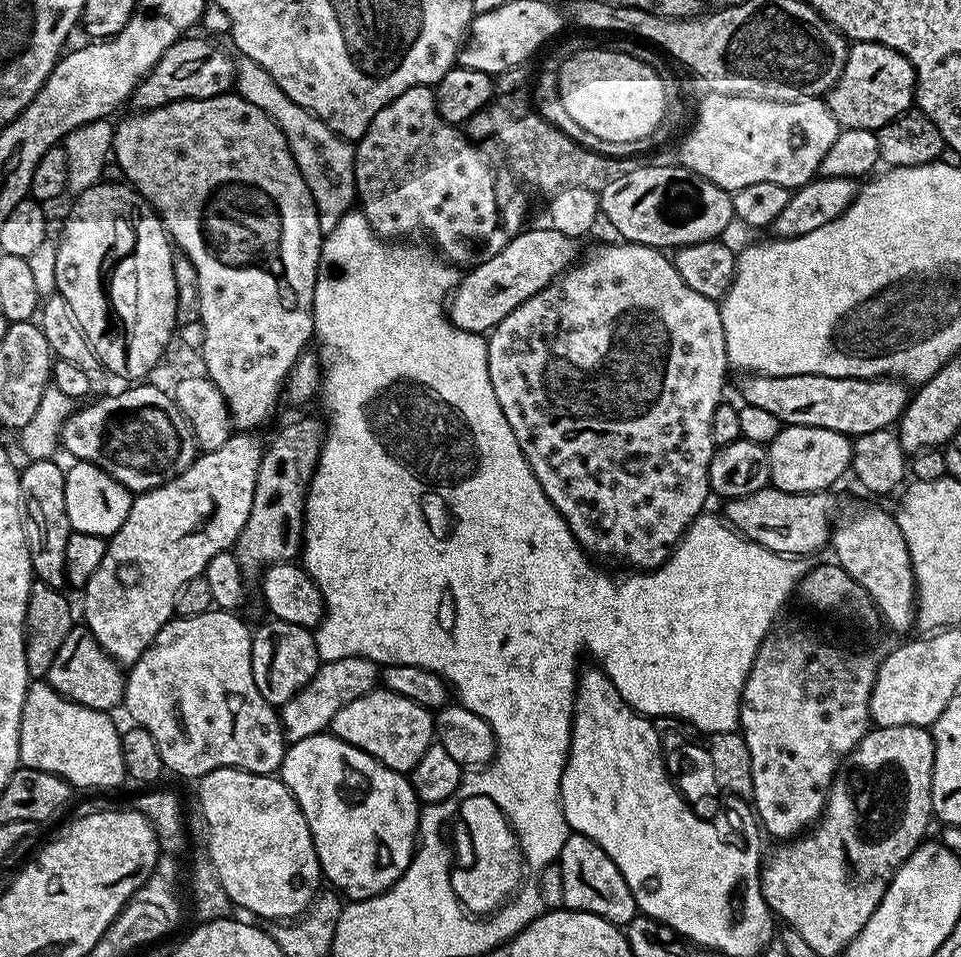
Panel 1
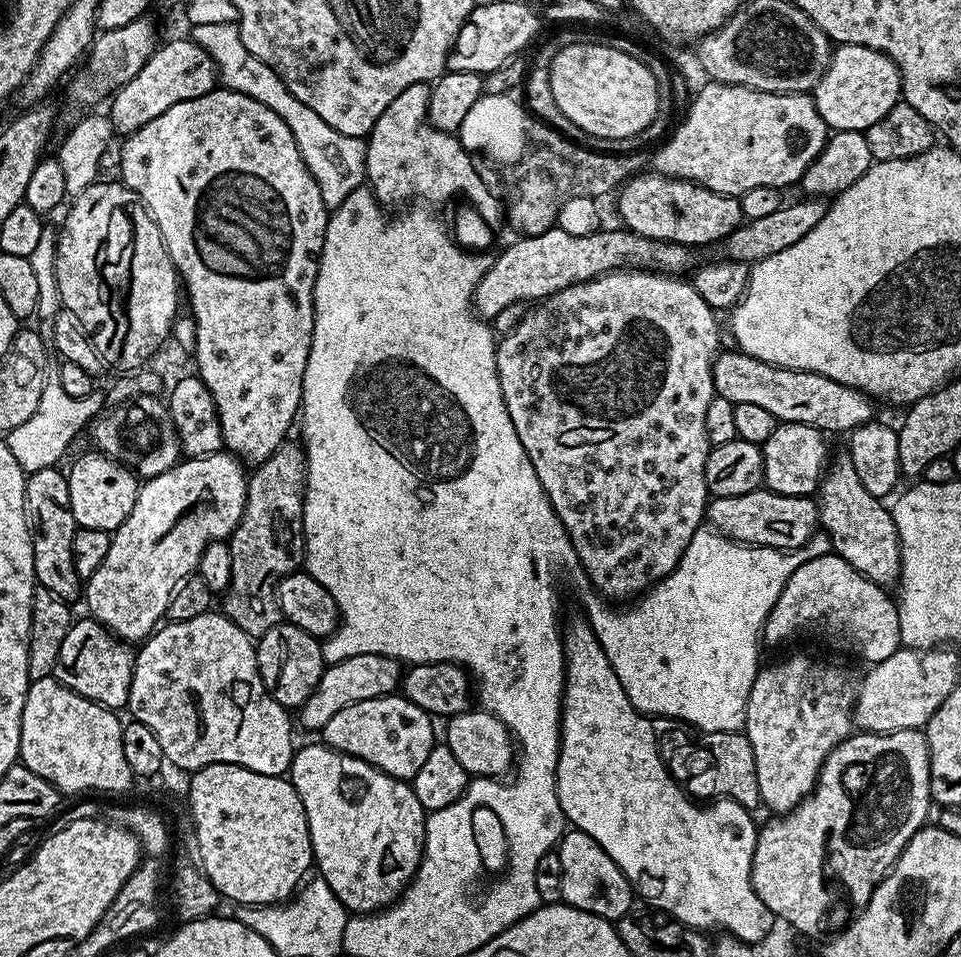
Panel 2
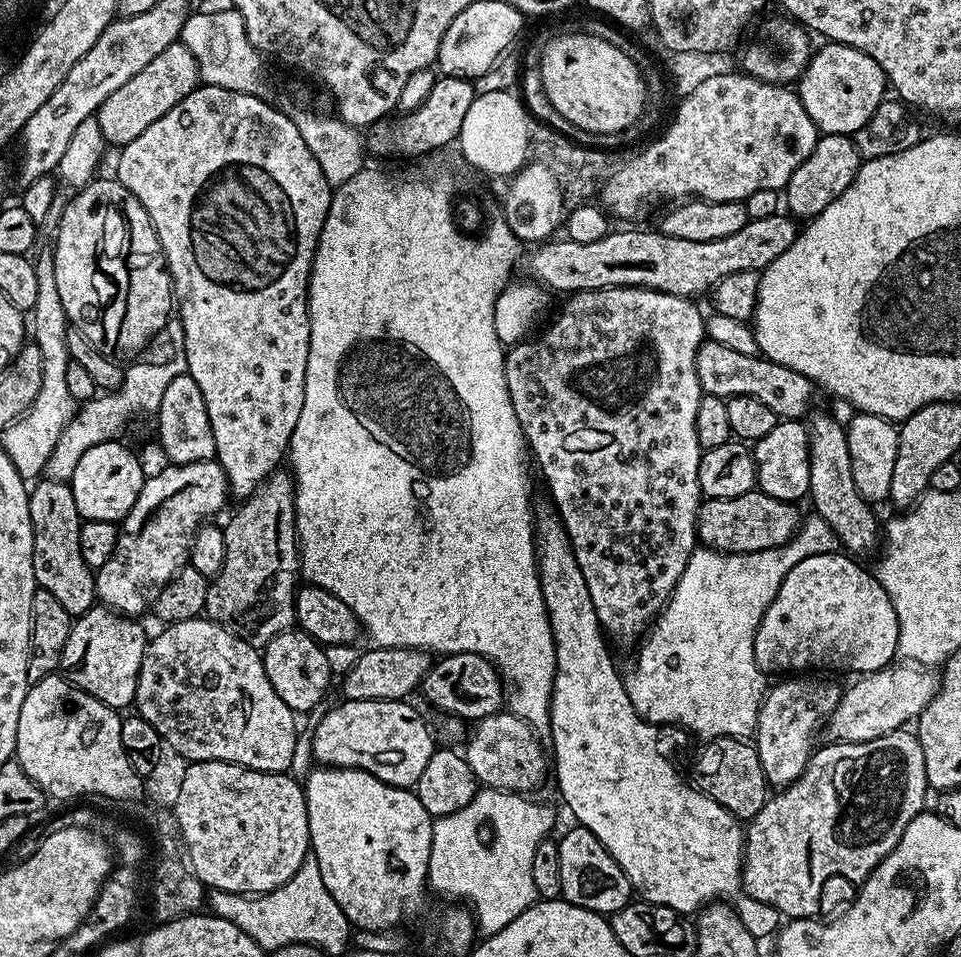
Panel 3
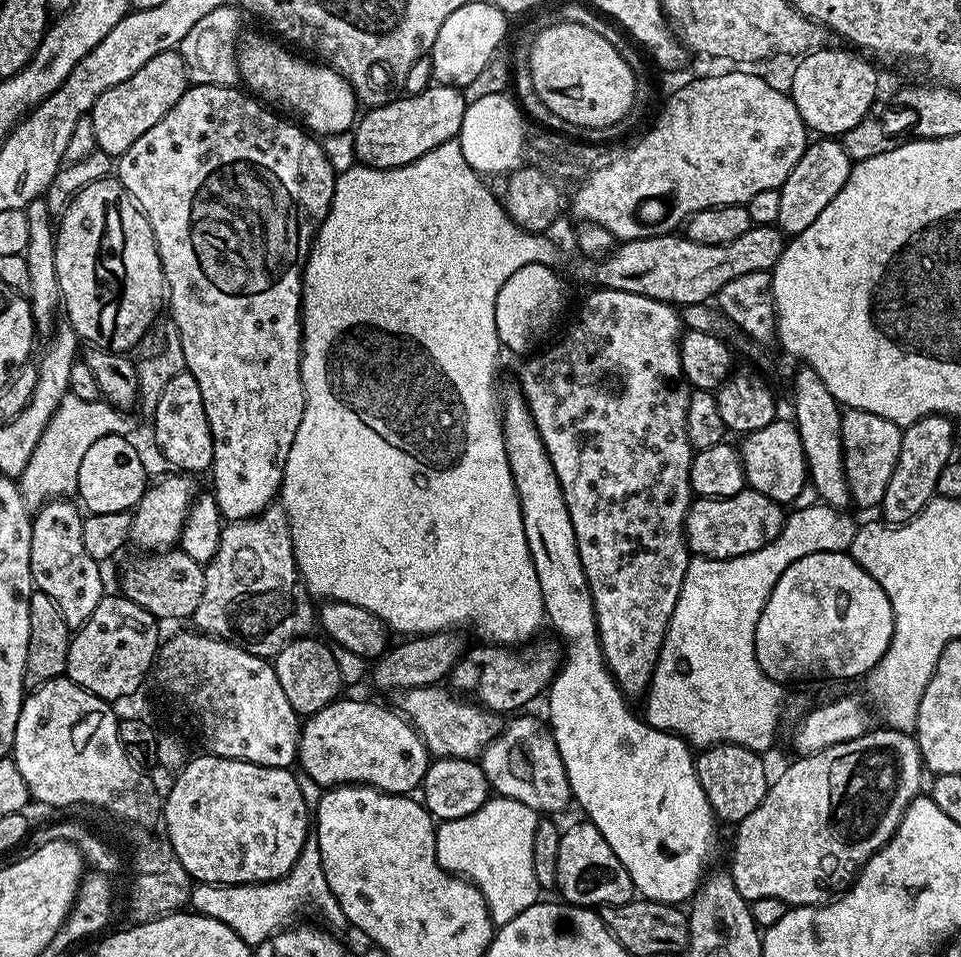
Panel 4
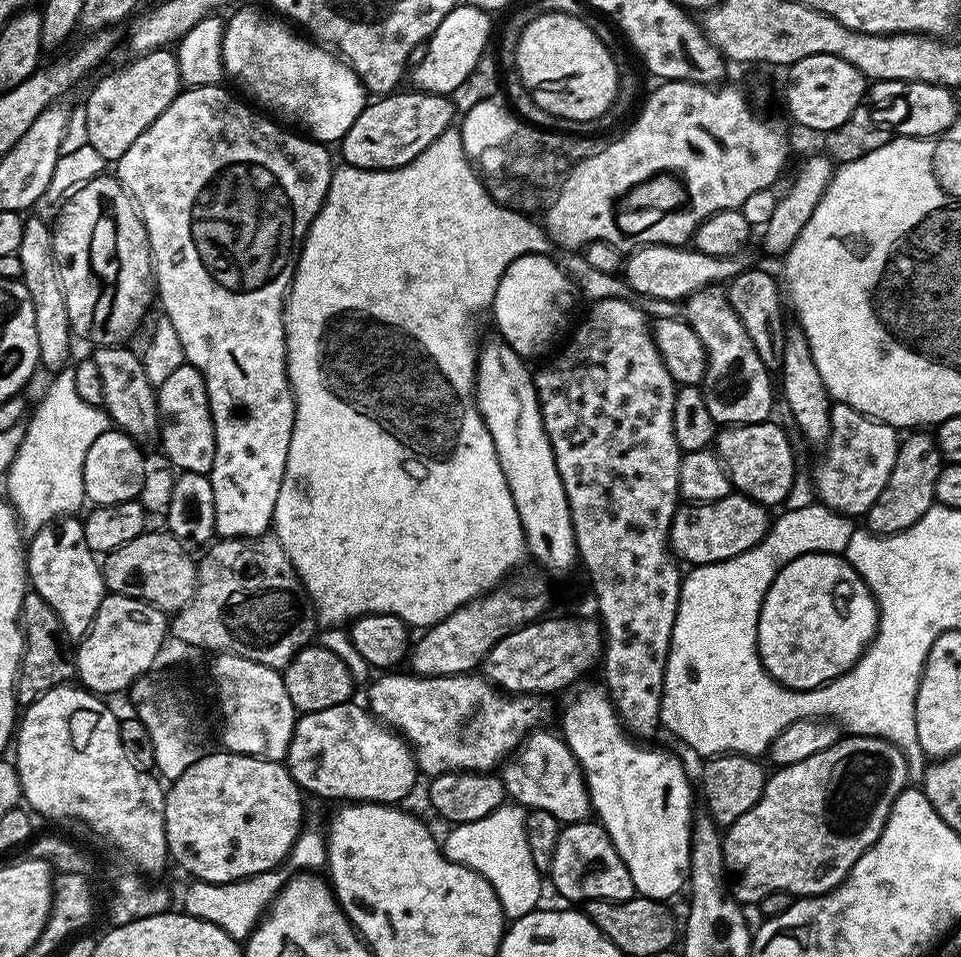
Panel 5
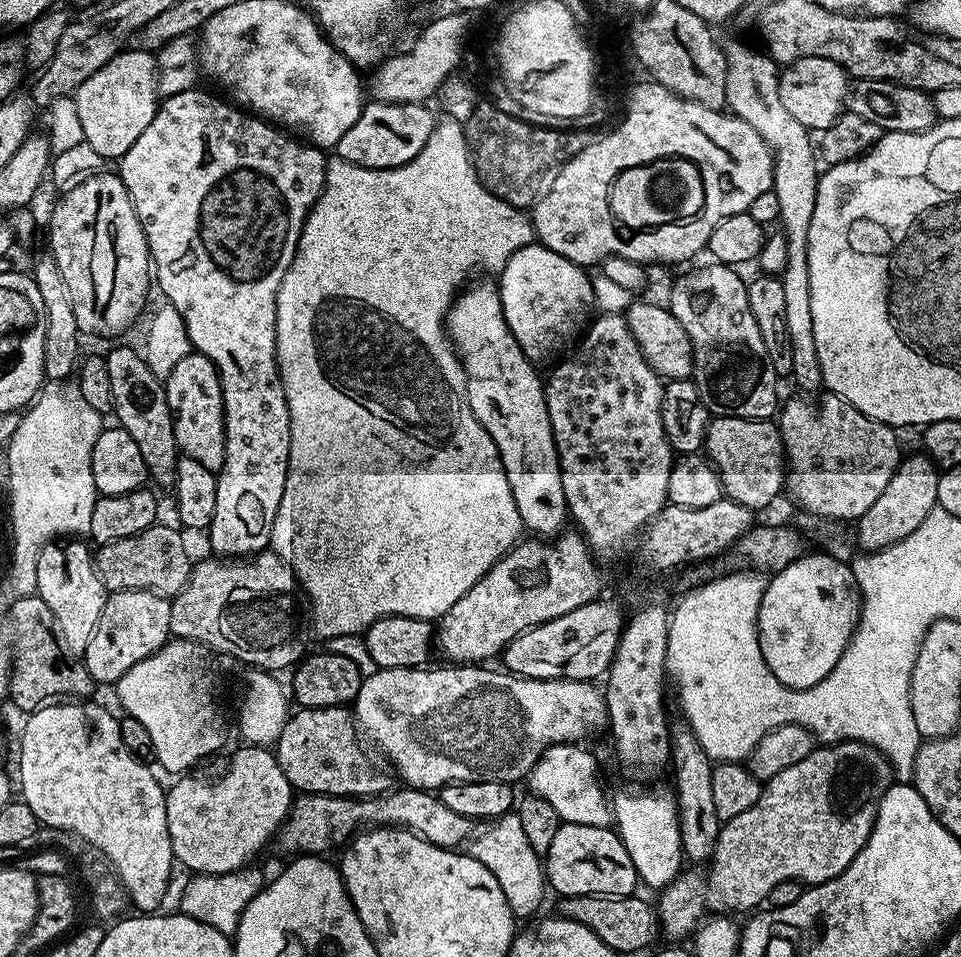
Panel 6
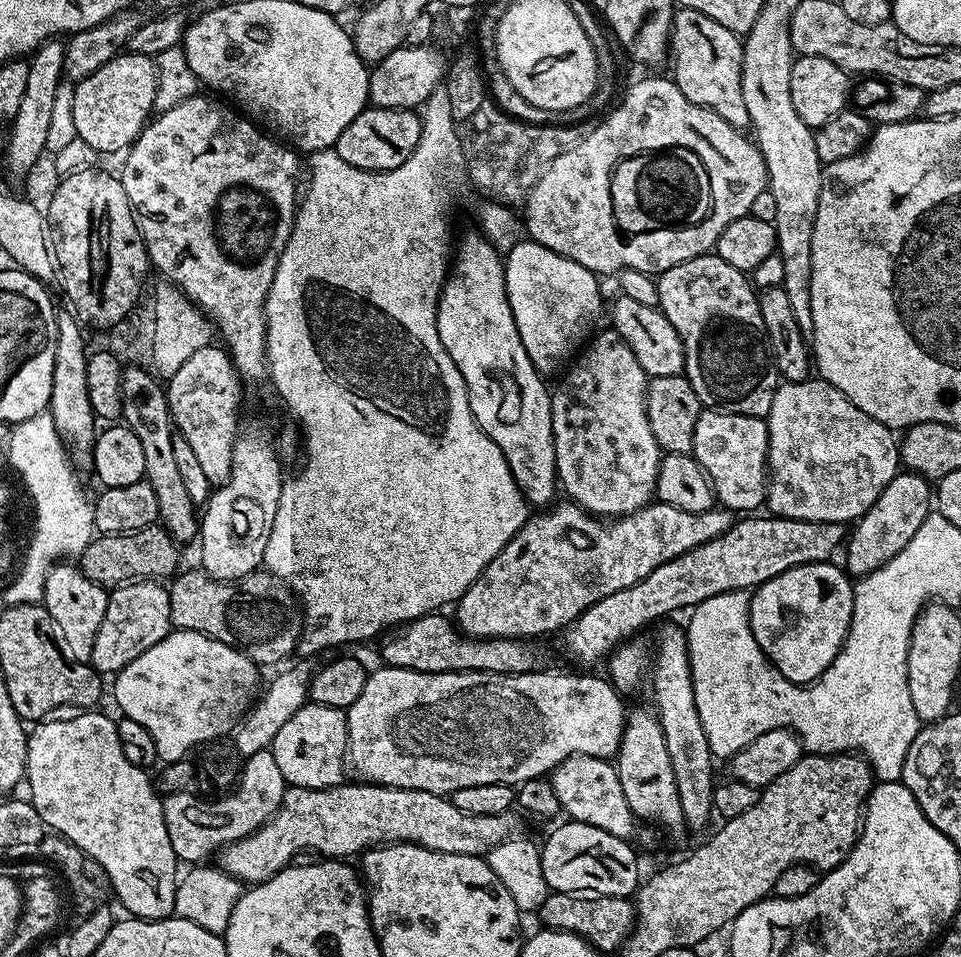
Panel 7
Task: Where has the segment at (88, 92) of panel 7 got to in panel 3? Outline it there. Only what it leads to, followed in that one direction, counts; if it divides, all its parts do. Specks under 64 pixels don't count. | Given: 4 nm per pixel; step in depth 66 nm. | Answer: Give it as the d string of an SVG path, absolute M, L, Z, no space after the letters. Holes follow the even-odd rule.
M177 42L166 46L150 66L142 66L130 82L125 82L123 86L118 86L106 102L100 104L100 109L96 112L96 120L102 130L102 138L108 146L123 146L134 142L146 126L158 122L162 114L166 114L182 98L186 98L201 83L198 62L194 54L190 54L188 47L183 42Z

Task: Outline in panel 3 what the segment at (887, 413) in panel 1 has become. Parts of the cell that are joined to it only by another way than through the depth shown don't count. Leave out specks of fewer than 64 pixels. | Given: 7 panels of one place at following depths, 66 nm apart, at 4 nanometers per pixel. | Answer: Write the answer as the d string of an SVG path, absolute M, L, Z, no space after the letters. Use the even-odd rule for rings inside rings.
M708 338L700 345L696 355L696 373L703 395L758 398L762 406L770 406L777 418L785 420L800 420L809 415L808 403L811 402L814 391L812 380L798 374L792 368L782 366L773 360L766 360L759 354L751 356L748 352L739 352L728 344L719 344L718 341Z

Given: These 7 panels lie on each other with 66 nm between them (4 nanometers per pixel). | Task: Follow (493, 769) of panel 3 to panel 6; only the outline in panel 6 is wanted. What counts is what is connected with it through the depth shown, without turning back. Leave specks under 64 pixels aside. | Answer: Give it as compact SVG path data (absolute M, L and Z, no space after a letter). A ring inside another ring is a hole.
M579 743L552 744L538 758L531 772L526 777L535 795L546 798L554 810L558 810L561 821L565 824L581 824L582 826L609 827L613 823L612 805L609 793L604 793L604 784L600 781L600 768L596 760L580 748Z

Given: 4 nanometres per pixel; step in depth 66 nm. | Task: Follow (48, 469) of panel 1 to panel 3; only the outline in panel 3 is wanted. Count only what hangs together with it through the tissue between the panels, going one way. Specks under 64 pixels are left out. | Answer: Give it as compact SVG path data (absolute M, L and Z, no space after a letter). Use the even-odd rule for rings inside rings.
M41 478L31 485L28 493L30 522L34 538L34 578L37 585L58 598L62 610L74 618L86 614L97 603L96 577L93 569L82 558L78 534L82 517L74 506L71 483Z

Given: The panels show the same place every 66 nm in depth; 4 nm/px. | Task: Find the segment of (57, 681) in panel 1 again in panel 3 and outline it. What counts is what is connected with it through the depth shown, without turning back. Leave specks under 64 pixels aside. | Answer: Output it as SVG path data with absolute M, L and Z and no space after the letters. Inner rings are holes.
M94 606L86 614L75 617L72 621L70 638L66 638L66 646L62 649L59 671L64 679L69 680L75 688L98 698L106 706L117 710L131 705L136 698L138 674L142 670L142 660L148 649L149 633L144 633L139 619L112 611L111 608Z

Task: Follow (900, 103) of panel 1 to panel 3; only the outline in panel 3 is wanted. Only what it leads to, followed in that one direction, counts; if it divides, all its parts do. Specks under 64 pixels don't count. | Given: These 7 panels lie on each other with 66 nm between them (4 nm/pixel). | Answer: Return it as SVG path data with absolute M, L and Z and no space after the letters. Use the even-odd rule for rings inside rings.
M831 42L821 45L813 51L812 61L798 81L800 101L821 133L852 136L866 126L874 110L886 99L884 71L870 54L862 54L862 50Z

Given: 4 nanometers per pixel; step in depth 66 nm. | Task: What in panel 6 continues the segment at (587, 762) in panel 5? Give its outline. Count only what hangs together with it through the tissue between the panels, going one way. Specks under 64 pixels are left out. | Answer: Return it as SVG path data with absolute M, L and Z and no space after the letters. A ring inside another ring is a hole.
M620 792L611 797L614 828L620 841L634 862L634 870L641 881L644 880L655 890L663 890L681 875L680 860L680 813L676 797L668 792Z

